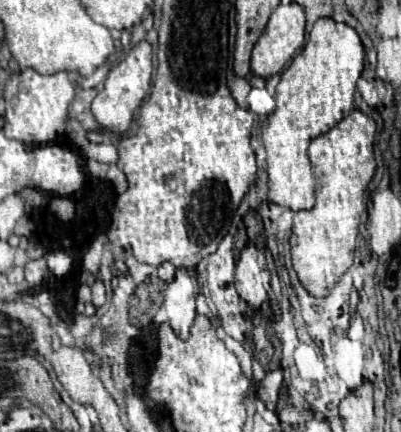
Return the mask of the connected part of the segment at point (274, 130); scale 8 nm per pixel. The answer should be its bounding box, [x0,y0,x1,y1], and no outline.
[261,17,365,211]

